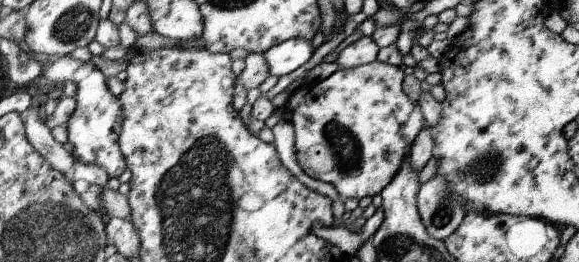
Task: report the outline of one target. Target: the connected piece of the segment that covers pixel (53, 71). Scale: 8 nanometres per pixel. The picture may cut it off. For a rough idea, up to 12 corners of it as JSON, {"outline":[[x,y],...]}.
{"outline":[[54,57],[43,76],[77,85],[67,121],[73,158],[126,171],[123,113],[91,60]]}

